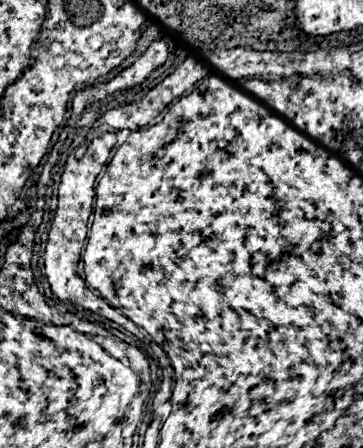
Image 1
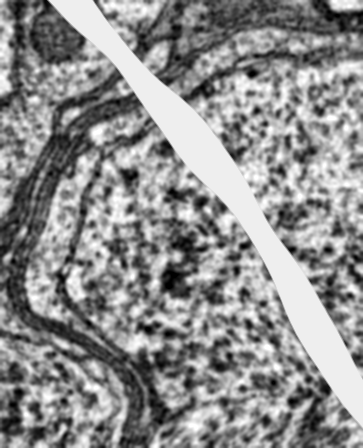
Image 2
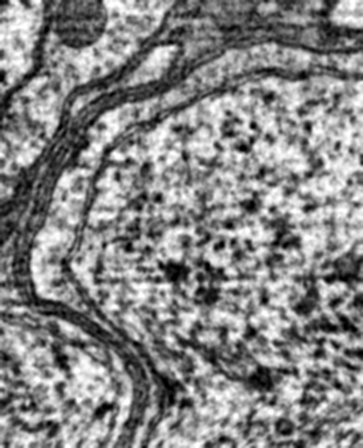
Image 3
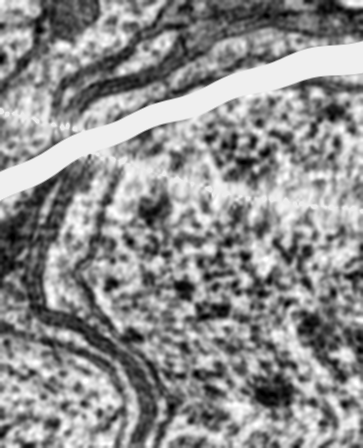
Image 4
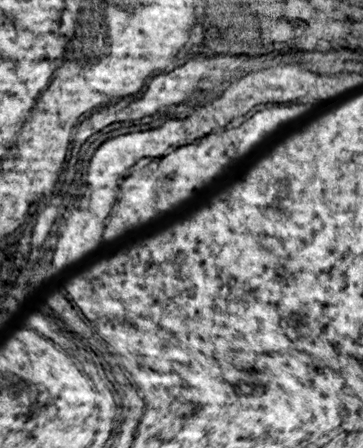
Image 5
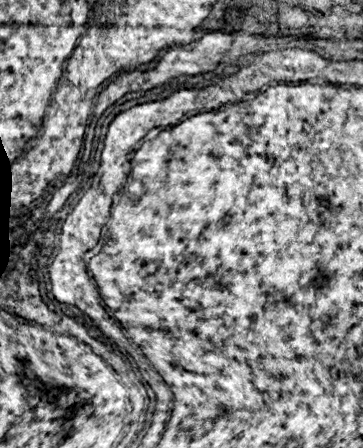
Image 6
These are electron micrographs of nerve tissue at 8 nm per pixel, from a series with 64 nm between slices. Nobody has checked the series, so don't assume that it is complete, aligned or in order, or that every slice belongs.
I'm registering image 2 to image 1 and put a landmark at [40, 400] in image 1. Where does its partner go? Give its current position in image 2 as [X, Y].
[28, 409]

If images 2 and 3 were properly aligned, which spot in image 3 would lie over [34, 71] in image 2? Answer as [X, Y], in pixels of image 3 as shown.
[53, 53]

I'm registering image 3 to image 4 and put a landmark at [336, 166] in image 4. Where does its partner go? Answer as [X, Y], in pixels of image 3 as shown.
[339, 154]

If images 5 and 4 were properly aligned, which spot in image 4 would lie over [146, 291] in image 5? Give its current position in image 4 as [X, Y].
[177, 309]

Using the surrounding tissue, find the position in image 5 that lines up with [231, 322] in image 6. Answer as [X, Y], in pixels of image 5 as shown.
[195, 314]

